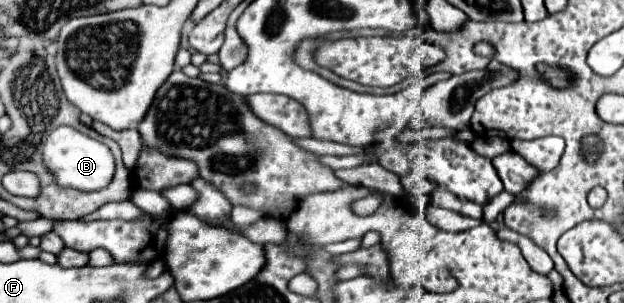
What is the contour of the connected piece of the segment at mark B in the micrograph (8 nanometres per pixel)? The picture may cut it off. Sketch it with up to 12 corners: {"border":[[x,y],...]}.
{"border":[[72,127],[50,133],[44,165],[58,187],[94,191],[112,151]]}

